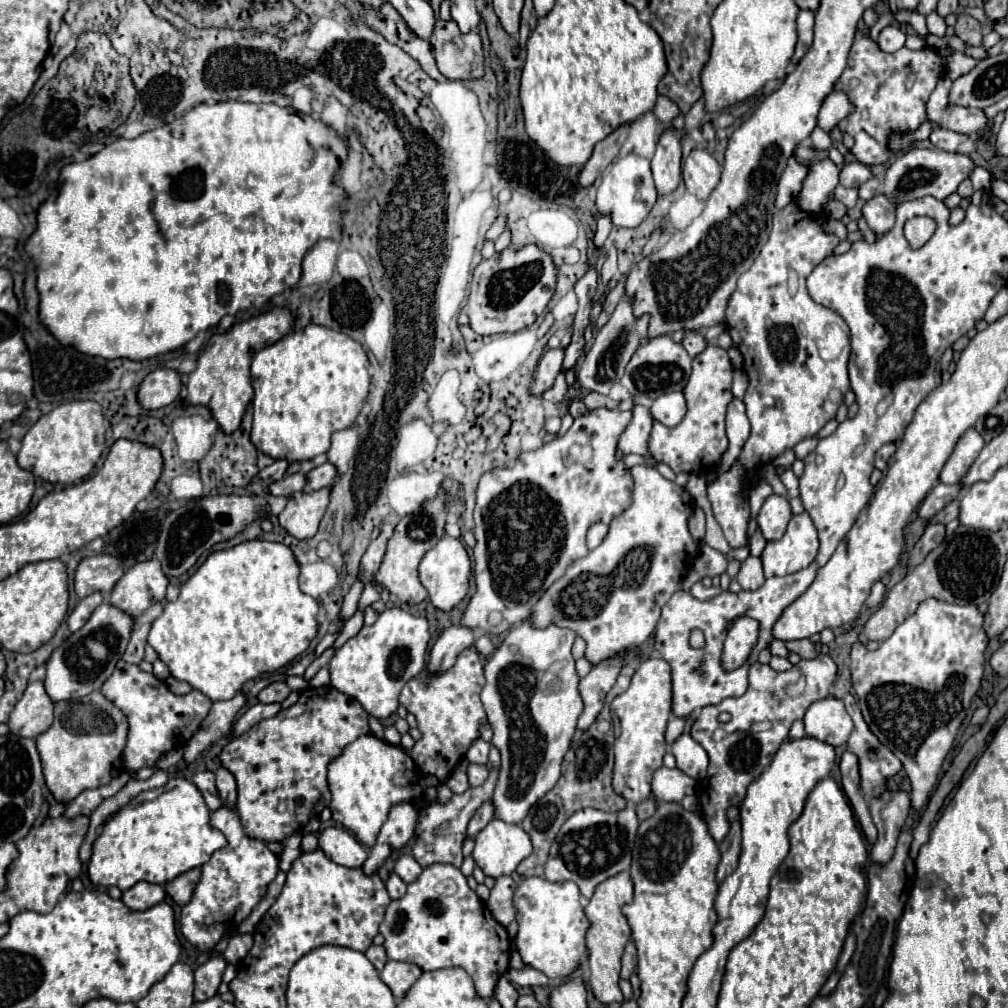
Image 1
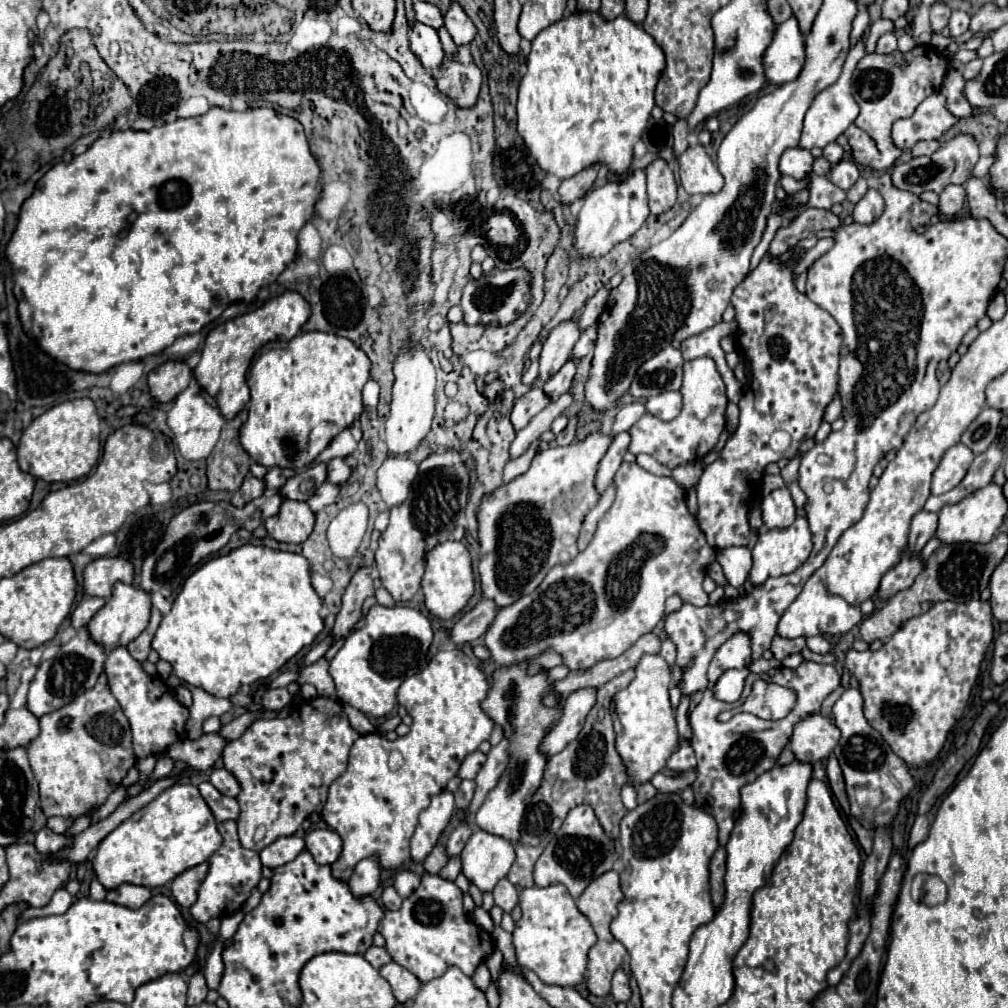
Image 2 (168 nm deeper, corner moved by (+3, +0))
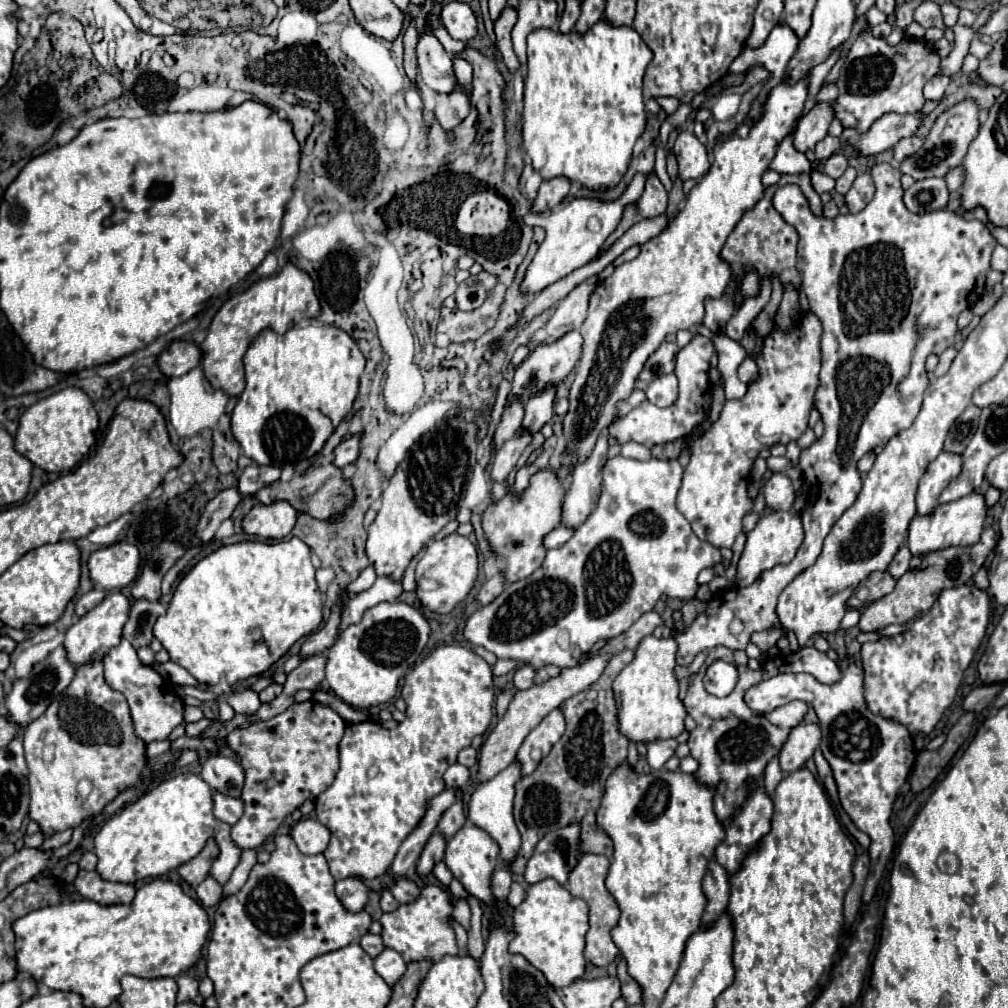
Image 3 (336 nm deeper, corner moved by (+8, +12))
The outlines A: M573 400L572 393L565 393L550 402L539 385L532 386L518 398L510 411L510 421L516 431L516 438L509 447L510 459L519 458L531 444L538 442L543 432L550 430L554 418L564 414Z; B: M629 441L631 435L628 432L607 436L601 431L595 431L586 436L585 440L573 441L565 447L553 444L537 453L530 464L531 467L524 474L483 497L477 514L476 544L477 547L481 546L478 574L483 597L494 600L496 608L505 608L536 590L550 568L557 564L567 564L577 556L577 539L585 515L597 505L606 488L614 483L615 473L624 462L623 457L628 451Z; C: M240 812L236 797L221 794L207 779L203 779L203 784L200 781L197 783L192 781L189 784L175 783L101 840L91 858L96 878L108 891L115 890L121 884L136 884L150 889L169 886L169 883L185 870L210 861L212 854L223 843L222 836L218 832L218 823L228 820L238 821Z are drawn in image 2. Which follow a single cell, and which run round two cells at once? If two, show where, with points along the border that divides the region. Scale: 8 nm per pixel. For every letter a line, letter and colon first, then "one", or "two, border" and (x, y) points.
A: two, border (550, 403), (533, 417), (516, 432)
B: two, border (612, 436), (608, 447), (598, 462), (594, 475), (593, 484), (599, 495)
C: two, border (197, 783), (200, 795), (218, 822)

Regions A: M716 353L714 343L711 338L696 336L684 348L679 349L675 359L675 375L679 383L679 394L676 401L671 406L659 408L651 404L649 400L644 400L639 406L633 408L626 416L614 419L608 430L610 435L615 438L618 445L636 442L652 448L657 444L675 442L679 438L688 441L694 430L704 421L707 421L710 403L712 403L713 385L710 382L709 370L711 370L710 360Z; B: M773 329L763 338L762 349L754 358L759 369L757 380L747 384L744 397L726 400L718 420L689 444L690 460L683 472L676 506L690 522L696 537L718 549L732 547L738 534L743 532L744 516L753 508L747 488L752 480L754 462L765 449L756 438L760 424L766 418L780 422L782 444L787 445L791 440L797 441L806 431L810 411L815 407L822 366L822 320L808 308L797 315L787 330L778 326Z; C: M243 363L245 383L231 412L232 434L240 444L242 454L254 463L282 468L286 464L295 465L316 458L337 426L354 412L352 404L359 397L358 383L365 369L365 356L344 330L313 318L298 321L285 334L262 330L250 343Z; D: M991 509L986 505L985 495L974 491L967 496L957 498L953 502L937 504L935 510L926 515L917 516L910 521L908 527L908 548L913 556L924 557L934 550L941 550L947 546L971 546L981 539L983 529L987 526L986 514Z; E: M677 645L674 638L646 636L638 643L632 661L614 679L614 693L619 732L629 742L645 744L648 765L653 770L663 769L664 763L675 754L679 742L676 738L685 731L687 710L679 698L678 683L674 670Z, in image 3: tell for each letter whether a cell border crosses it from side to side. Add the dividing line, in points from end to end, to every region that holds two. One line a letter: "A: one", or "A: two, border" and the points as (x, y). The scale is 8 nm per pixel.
A: one
B: one
C: one
D: one
E: two, border (675, 739), (658, 739), (650, 741), (645, 745)

